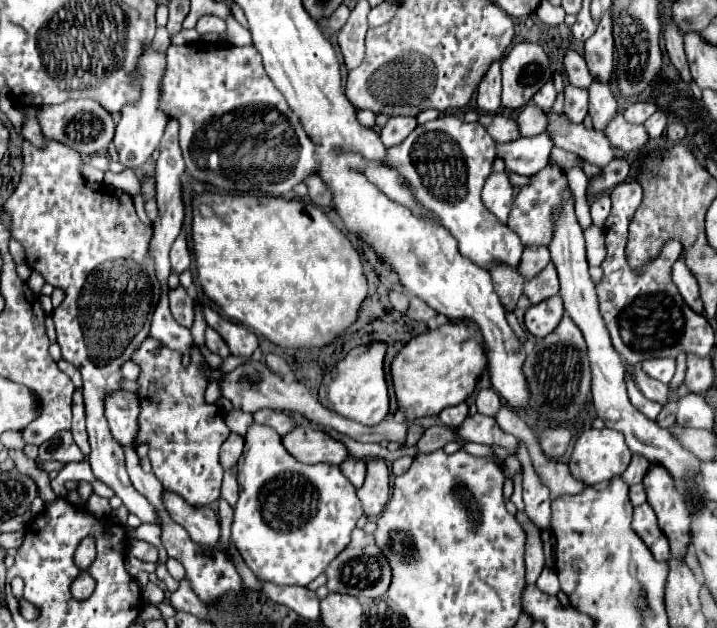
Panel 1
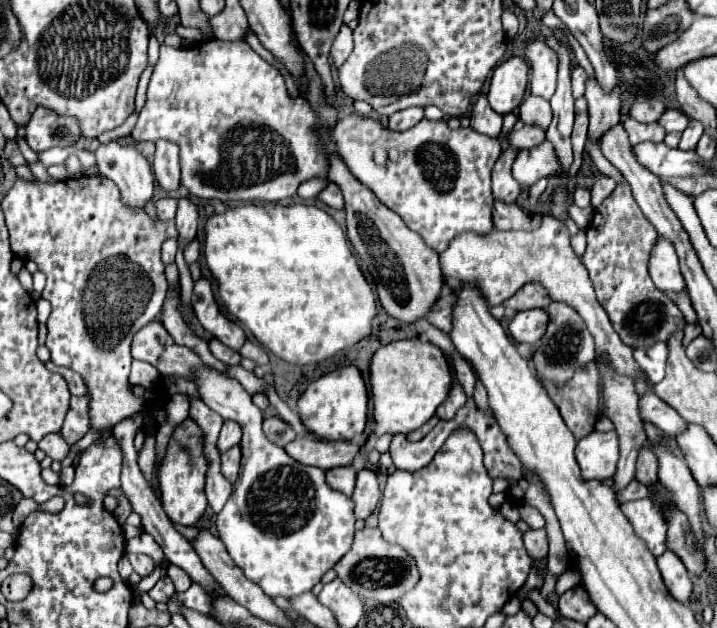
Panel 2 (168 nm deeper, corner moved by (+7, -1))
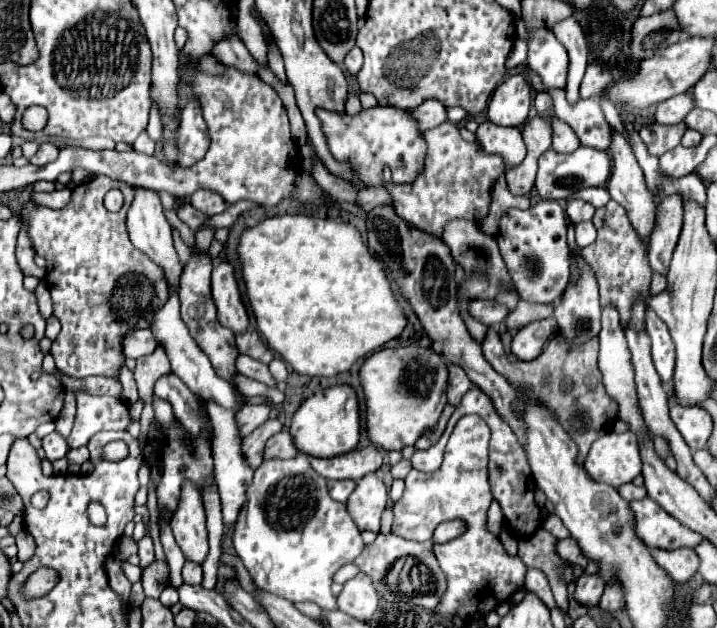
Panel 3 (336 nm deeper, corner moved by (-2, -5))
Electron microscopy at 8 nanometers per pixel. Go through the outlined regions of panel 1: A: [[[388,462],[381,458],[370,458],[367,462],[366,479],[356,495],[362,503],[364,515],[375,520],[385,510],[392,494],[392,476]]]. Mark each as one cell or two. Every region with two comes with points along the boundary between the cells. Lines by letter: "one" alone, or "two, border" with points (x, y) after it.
A: one

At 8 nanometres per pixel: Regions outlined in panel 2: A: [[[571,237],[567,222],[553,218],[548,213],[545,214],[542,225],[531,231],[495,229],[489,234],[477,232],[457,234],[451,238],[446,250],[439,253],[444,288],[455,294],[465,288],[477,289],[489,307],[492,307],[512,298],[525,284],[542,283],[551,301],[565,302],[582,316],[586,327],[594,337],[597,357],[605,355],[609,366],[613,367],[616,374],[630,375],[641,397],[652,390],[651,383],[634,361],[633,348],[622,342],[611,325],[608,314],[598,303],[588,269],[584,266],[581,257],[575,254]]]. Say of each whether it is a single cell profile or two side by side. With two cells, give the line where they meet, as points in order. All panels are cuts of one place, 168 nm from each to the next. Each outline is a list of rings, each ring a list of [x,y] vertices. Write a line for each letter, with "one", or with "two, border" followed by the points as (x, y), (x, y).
A: one

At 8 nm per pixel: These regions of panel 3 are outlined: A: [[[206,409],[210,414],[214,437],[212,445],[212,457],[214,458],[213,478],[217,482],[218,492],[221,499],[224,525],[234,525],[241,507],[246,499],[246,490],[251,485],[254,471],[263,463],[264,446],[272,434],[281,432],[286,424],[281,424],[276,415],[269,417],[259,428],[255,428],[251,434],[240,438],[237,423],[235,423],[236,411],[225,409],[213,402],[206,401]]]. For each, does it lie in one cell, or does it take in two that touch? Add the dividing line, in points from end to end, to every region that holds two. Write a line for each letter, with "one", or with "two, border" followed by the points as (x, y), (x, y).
A: two, border (242, 439), (239, 446), (243, 461), (253, 471)

